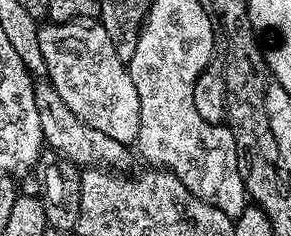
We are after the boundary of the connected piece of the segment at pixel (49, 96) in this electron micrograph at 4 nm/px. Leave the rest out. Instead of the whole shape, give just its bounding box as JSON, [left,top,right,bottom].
[34,80,130,172]

